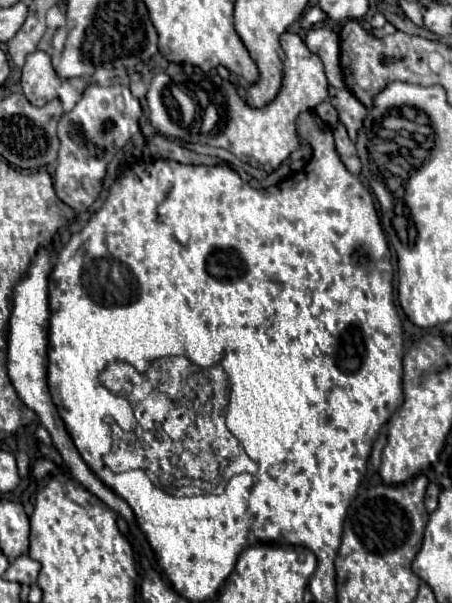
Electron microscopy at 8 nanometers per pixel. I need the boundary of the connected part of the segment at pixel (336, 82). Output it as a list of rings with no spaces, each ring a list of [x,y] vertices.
[[[310,28],[306,32],[304,44],[308,46],[310,52],[320,56],[320,60],[326,68],[330,86],[344,88],[344,80],[342,80],[342,72],[340,72],[340,64],[338,64],[338,54],[340,54],[338,34],[332,32],[330,28]]]

